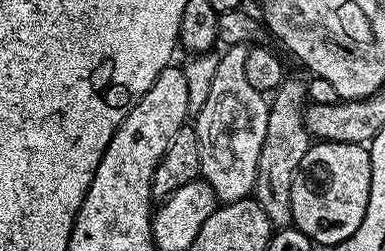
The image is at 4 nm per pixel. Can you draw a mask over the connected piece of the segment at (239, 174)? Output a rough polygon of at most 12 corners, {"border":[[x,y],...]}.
{"border":[[249,45],[217,57],[195,114],[200,180],[246,200],[269,101],[247,83]]}

